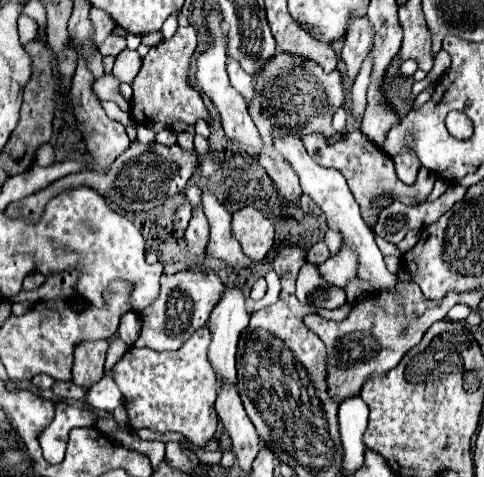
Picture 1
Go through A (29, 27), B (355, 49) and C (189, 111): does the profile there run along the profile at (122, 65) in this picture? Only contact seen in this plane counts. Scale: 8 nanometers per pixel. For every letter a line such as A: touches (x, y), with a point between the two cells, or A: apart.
A: apart
B: apart
C: touches (138, 72)

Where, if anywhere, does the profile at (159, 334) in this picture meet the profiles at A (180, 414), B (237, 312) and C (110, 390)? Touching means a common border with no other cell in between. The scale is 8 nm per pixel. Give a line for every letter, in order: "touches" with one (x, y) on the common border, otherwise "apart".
A: touches (169, 350)
B: touches (215, 305)
C: apart

